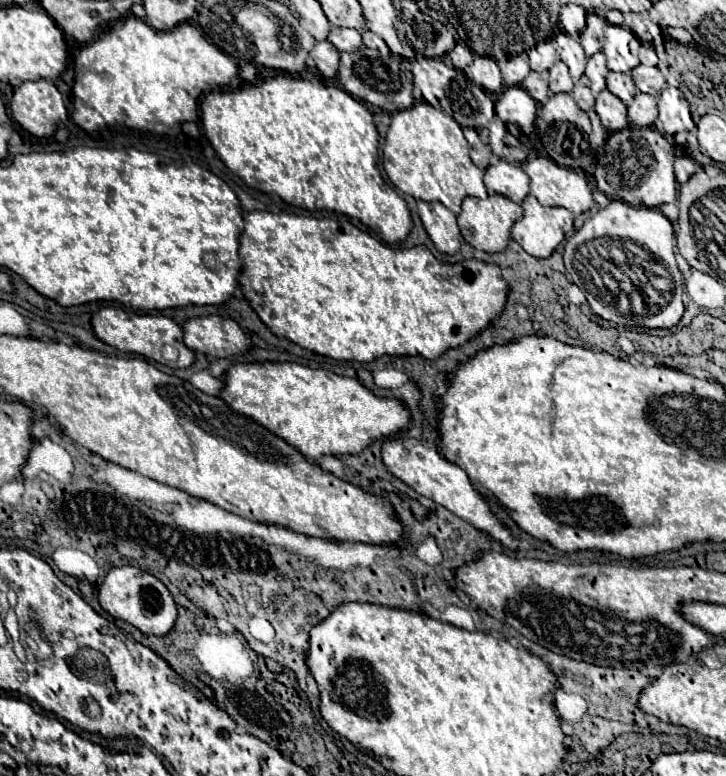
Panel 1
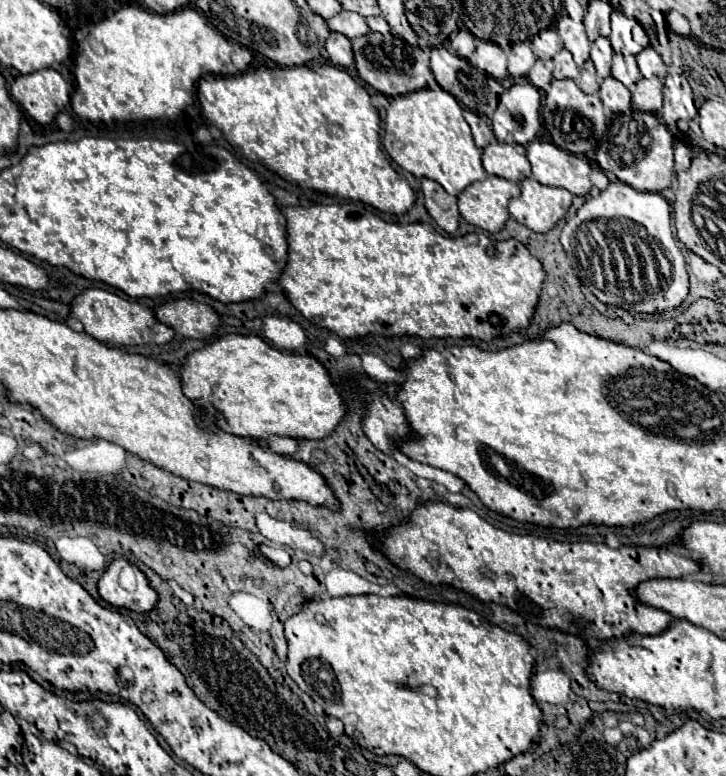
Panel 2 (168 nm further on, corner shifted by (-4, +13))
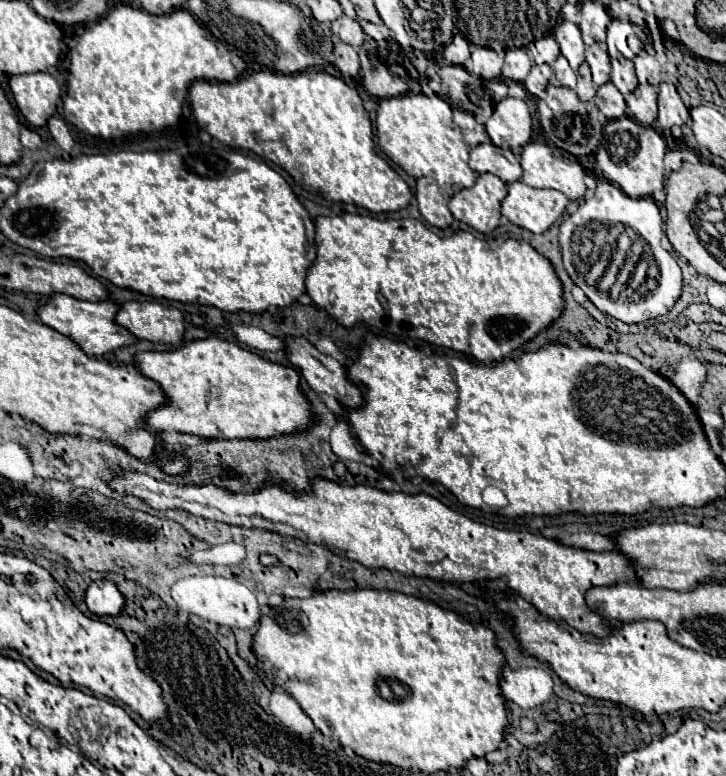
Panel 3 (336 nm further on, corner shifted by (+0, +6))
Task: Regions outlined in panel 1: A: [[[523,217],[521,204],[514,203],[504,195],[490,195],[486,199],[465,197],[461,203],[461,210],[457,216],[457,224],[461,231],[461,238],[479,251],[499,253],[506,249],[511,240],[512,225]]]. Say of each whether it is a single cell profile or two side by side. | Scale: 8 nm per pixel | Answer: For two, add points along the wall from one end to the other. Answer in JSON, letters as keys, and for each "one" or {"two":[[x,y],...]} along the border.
{"A":"one"}

